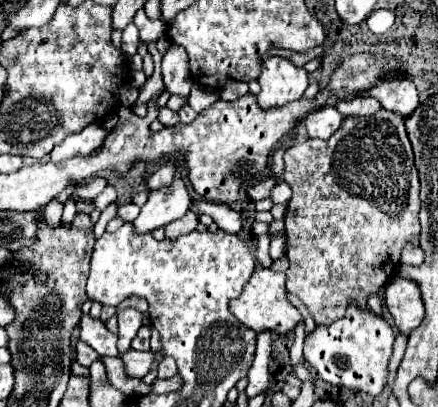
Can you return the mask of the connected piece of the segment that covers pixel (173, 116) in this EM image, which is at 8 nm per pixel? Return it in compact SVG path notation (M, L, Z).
M161 107L159 109L159 121L165 125L165 127L173 127L179 123L179 115L175 111L171 111L169 107Z

